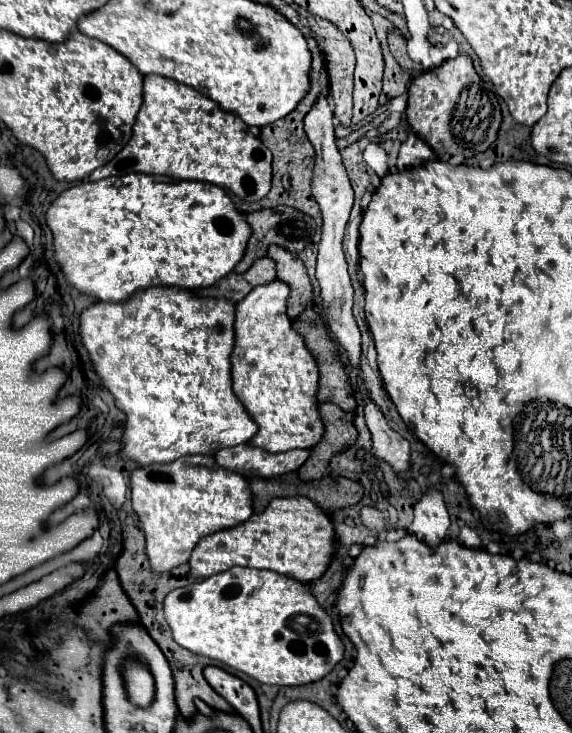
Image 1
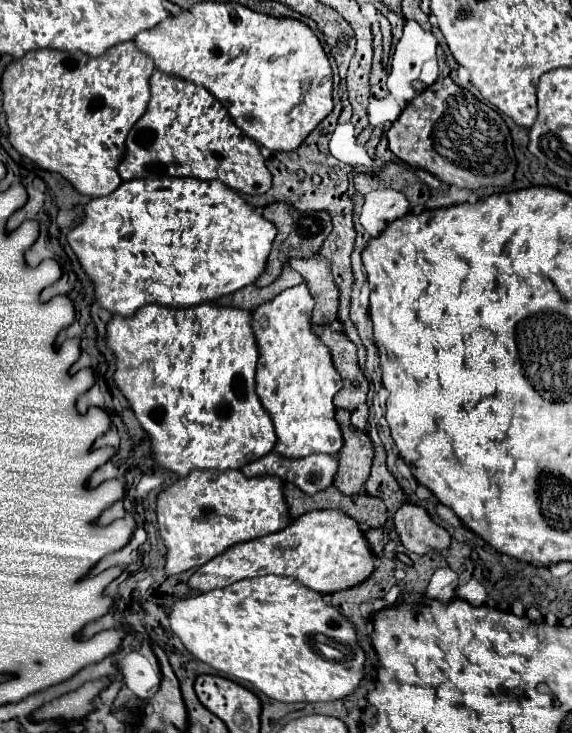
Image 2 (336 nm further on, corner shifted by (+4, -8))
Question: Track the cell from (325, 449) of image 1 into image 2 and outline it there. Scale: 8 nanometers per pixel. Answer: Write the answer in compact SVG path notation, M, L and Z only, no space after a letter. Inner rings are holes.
M344 409L336 411L336 423L340 425L344 445L338 451L338 475L334 477L334 487L344 495L356 495L364 491L364 481L372 465L372 443L366 433L358 431L350 423L350 413Z

